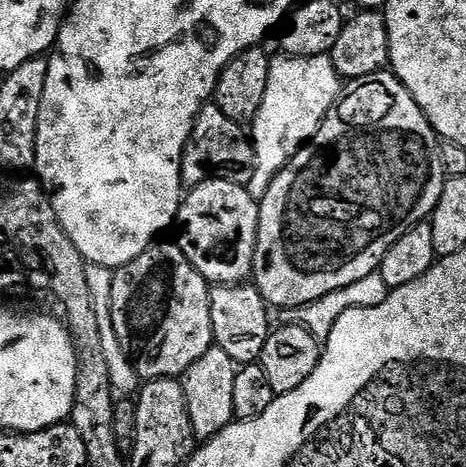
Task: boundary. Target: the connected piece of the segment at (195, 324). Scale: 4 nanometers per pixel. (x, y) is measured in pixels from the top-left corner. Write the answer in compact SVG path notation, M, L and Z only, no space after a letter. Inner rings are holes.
M157 241L148 246L130 264L115 267L110 292L110 308L114 320L114 336L128 353L128 359L142 380L153 378L179 379L194 360L198 360L214 345L212 332L212 294L210 284L186 260L175 241Z

